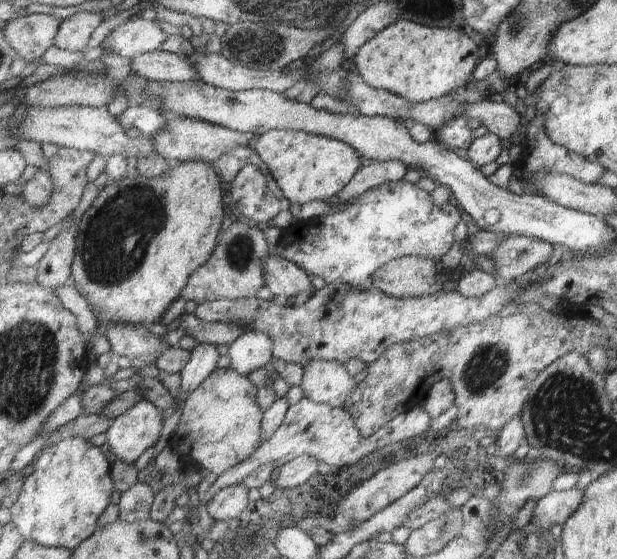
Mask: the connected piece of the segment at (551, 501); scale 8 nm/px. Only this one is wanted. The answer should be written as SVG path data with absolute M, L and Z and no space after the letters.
M575 487L565 491L552 491L536 502L531 522L547 531L556 524L561 526L578 508L581 492Z

